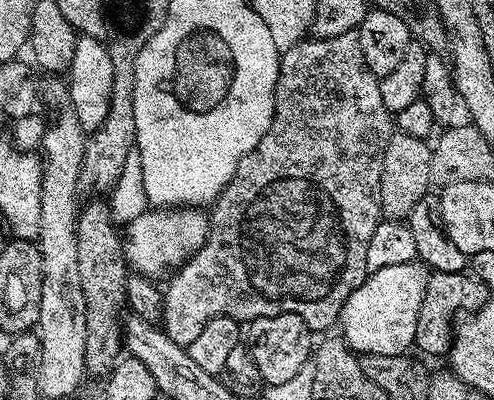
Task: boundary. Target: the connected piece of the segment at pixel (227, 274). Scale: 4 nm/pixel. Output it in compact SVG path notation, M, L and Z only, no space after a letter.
M360 32L302 39L281 53L271 127L265 132L263 139L259 139L257 146L247 155L243 155L243 159L239 159L235 175L225 184L225 189L211 206L209 234L203 247L199 247L199 251L172 274L169 279L171 280L169 290L167 288L164 290L163 328L171 340L186 347L195 343L195 338L203 331L203 327L207 327L207 323L216 317L233 317L238 323L248 323L257 317L294 313L302 317L313 331L338 324L345 300L367 276L367 246L371 243L371 235L375 235L375 227L383 220L381 211L383 155L385 145L395 132L395 121L387 111L387 107L383 107L383 95L379 95L380 86L379 78L367 67L367 59L363 59Z

